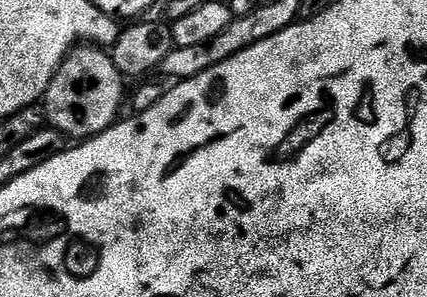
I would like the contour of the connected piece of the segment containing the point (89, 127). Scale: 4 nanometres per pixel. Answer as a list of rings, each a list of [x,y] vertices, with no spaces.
[[[81,44],[75,47],[68,55],[66,60],[59,66],[59,70],[56,72],[53,80],[50,82],[50,86],[47,89],[46,93],[43,97],[43,107],[44,107],[44,114],[47,117],[47,123],[52,129],[56,129],[62,134],[64,137],[67,137],[71,140],[86,140],[91,137],[95,137],[96,135],[100,134],[101,131],[105,131],[111,125],[114,125],[116,120],[118,119],[118,112],[121,108],[121,104],[125,102],[125,94],[123,98],[123,85],[125,85],[125,79],[121,74],[120,70],[113,64],[113,60],[110,56],[108,51],[101,49],[93,44]]]

